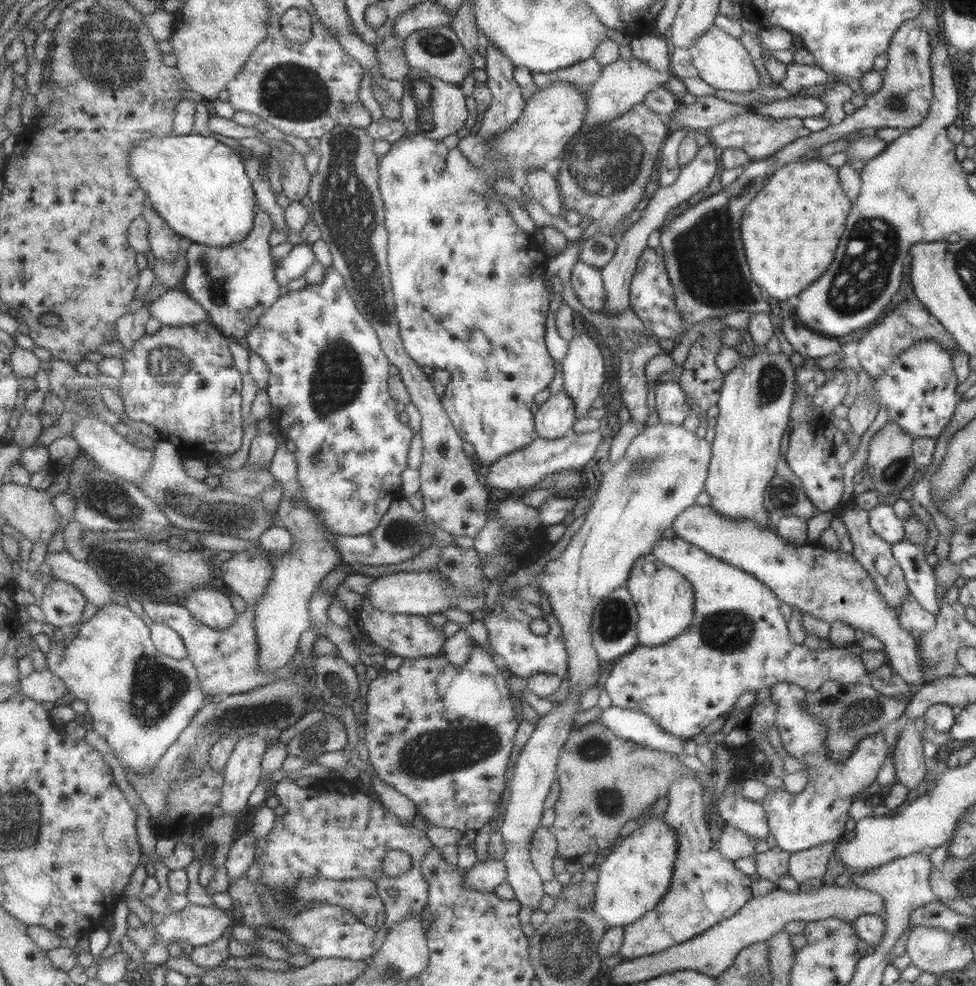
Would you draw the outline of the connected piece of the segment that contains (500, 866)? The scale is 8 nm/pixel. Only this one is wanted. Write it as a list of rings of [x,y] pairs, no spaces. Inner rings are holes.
[[[487,854],[482,861],[477,861],[465,878],[465,887],[473,891],[491,893],[499,884],[508,878],[508,868],[504,860],[497,860],[493,855]]]

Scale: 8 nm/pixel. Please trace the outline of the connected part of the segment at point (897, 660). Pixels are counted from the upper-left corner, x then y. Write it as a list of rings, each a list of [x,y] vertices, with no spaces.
[[[693,504],[687,507],[673,519],[671,528],[675,536],[682,538],[685,542],[691,543],[709,556],[722,560],[755,577],[791,610],[797,610],[829,625],[835,621],[844,622],[857,633],[863,632],[864,635],[877,638],[882,642],[886,662],[896,676],[901,677],[908,685],[921,686],[922,668],[920,668],[920,660],[916,655],[915,638],[910,631],[903,630],[899,626],[898,612],[885,606],[886,598],[883,598],[883,595],[876,589],[868,572],[855,560],[852,553],[846,553],[840,548],[838,550],[825,550],[823,546],[813,547],[813,544],[793,546],[777,535],[771,527],[769,529],[760,527],[749,519],[723,516],[709,505]]]

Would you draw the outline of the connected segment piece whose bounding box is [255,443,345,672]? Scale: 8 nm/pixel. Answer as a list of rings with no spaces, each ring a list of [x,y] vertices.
[[[285,443],[279,444],[269,470],[284,486],[284,497],[278,506],[279,522],[290,530],[298,545],[272,560],[273,578],[266,588],[266,595],[261,596],[255,608],[260,668],[265,672],[283,668],[295,658],[299,638],[303,632],[311,629],[311,599],[319,590],[323,578],[345,563],[336,543],[335,532],[324,525],[320,512],[306,499],[302,482],[298,478],[296,451],[291,452]]]

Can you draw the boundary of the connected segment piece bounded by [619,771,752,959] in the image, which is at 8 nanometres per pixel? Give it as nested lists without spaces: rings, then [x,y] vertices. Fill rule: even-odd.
[[[688,772],[680,774],[669,785],[667,810],[663,822],[675,833],[677,857],[674,860],[670,888],[657,907],[623,929],[623,943],[619,954],[623,959],[651,955],[681,944],[707,930],[710,926],[735,914],[752,896],[747,875],[742,874],[732,861],[723,857],[709,836],[706,823],[709,796],[703,796],[701,776]]]

